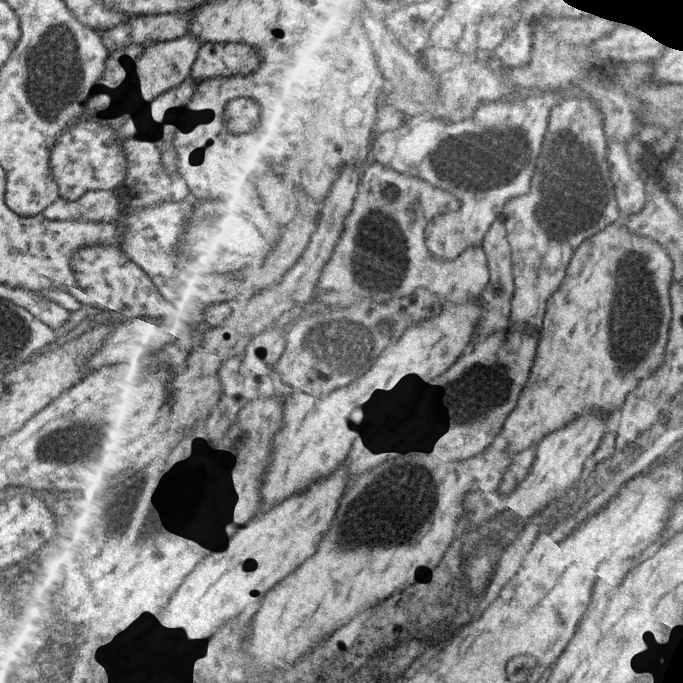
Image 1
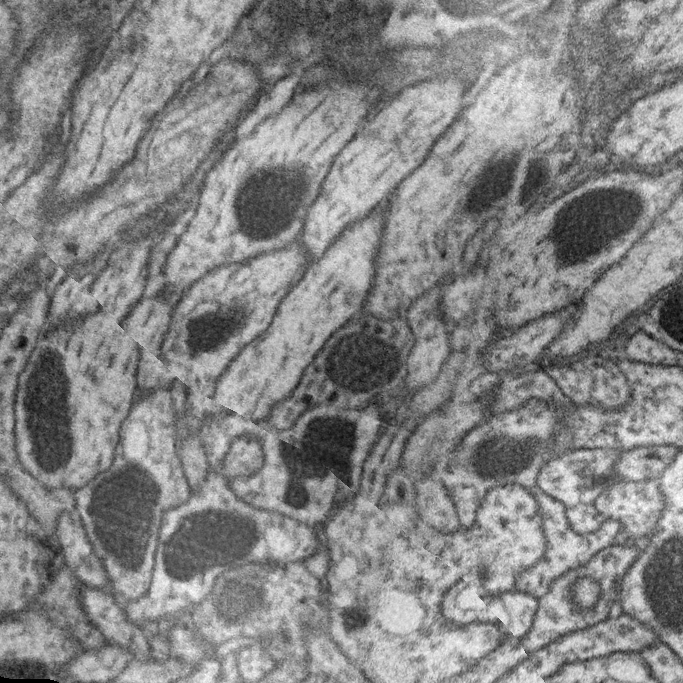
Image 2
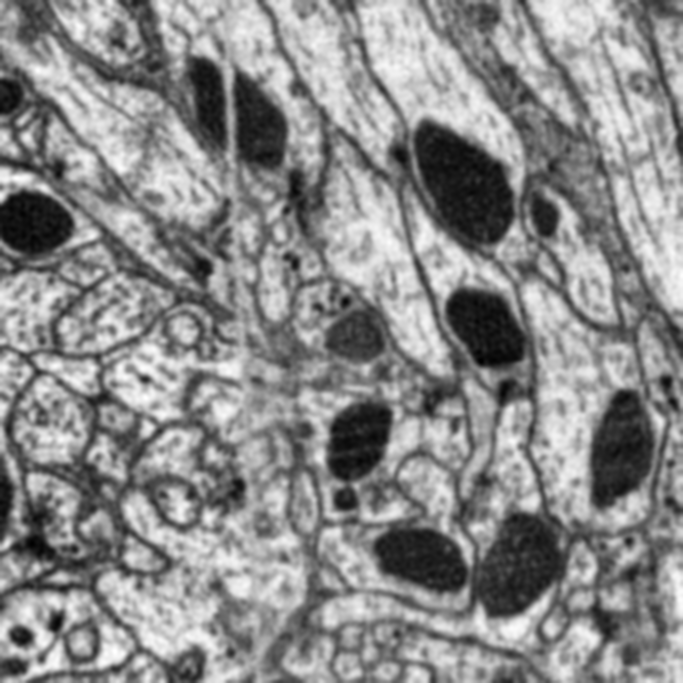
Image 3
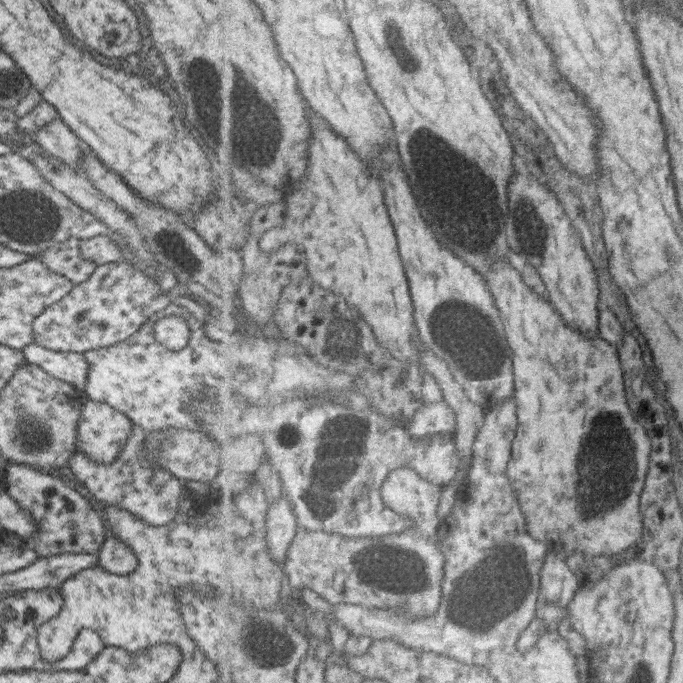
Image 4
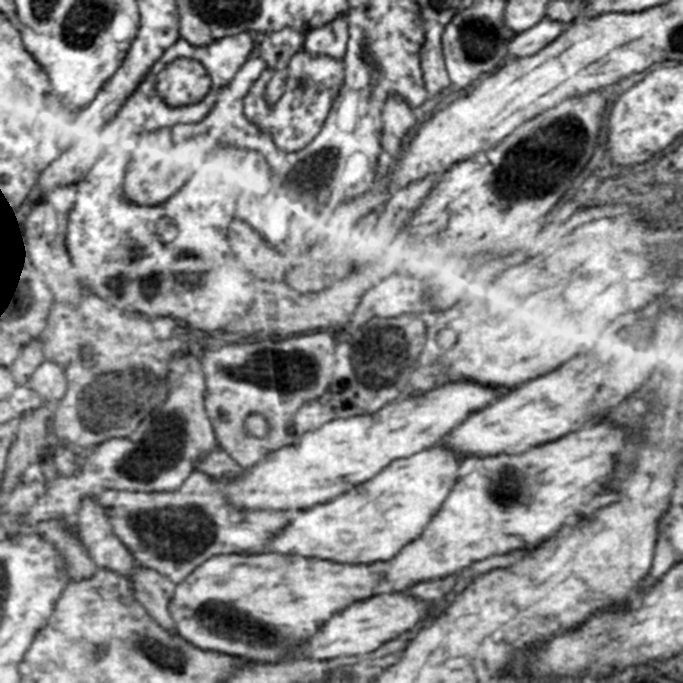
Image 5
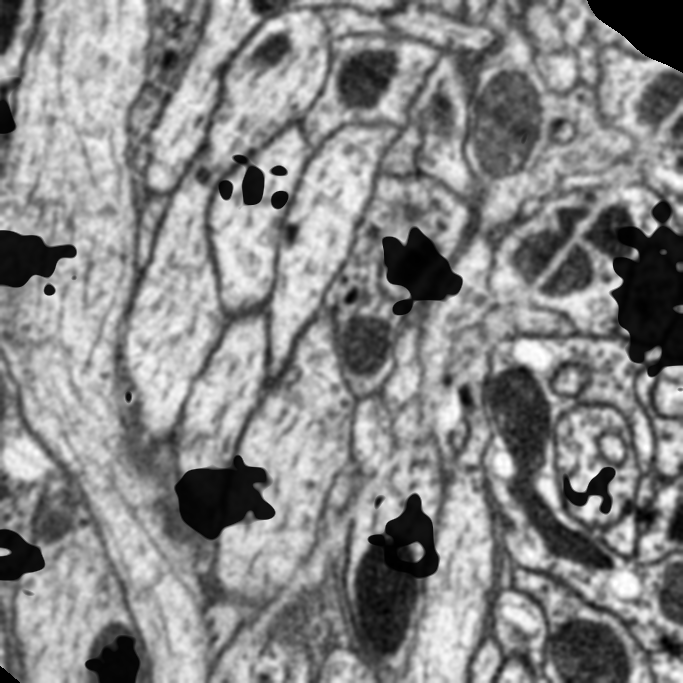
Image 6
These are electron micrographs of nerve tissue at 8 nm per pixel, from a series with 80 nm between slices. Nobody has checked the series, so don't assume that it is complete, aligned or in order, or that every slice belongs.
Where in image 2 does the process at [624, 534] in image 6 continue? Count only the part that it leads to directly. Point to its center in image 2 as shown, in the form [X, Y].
[637, 465]

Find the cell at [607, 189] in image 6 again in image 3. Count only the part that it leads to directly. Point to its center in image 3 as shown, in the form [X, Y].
[244, 554]

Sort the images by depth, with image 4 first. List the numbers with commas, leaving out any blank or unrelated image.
4, 3, 1, 2, 5, 6

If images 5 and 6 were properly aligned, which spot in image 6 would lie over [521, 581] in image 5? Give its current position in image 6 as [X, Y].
[99, 300]

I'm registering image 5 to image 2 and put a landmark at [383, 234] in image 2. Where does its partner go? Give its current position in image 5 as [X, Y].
[511, 367]

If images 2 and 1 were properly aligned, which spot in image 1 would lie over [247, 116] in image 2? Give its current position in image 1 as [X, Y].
[409, 587]

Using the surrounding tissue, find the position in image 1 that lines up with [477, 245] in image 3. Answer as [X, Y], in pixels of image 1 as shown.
[415, 463]

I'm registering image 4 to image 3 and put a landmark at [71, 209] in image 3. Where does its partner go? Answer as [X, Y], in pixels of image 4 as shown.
[62, 205]

